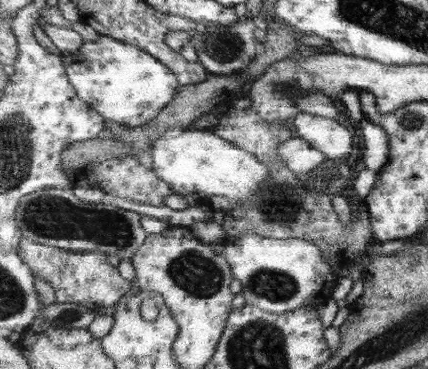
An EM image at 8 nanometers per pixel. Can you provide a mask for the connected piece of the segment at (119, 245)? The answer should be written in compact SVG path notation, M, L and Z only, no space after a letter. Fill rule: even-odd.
M43 189L22 197L16 216L22 234L29 241L67 251L100 251L119 259L133 258L148 238L138 212L113 204L89 204L69 189Z

